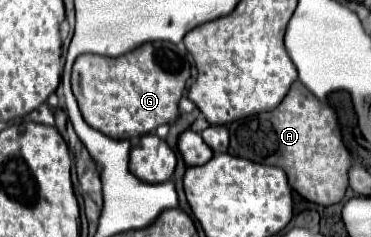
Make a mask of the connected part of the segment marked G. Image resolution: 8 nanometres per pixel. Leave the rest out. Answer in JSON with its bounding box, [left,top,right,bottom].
[74,42,190,140]

